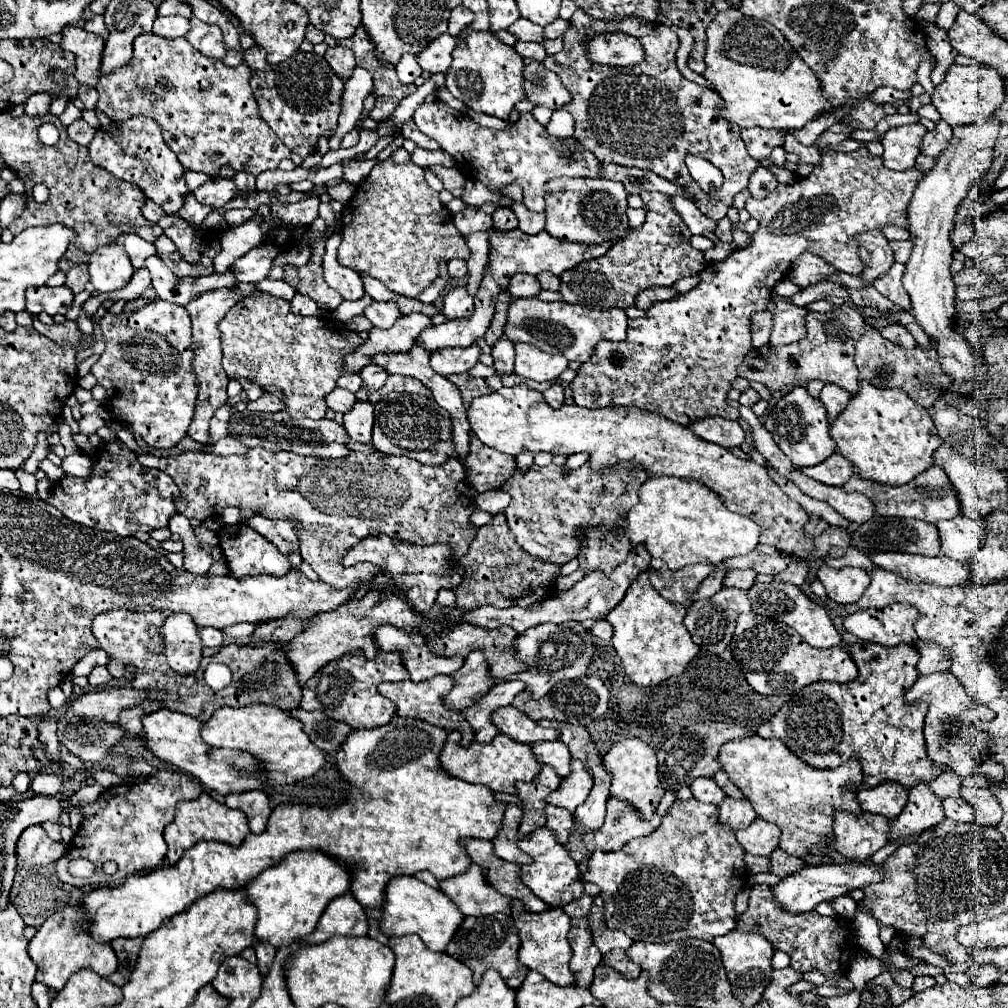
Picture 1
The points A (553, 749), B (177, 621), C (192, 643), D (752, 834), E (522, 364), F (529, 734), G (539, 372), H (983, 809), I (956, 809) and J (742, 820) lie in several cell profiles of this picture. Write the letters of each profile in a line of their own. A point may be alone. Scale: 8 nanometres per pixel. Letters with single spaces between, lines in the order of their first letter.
A
B C
D
E G
F
H
I
J

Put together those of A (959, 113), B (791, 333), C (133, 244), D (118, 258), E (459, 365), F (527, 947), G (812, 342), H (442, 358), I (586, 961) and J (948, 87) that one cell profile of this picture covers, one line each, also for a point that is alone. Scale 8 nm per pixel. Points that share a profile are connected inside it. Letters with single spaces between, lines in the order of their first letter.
A J
B
C
D
E H
F
G
I

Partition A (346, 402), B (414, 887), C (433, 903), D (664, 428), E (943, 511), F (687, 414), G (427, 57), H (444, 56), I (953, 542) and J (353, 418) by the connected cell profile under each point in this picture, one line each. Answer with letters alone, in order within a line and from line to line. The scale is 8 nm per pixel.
A
B C
D
E
F
G H
I
J

